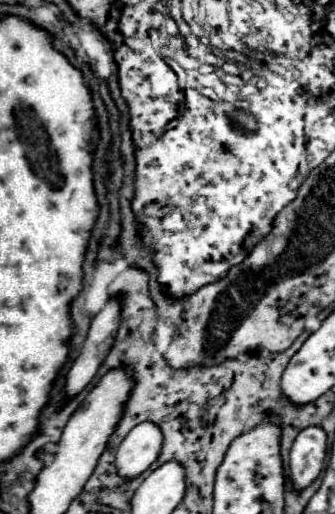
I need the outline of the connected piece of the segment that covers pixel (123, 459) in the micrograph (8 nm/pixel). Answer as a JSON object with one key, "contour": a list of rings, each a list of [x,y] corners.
{"contour":[[[151,422],[135,426],[117,448],[115,454],[117,474],[125,480],[137,478],[157,460],[161,442],[163,434],[159,434],[159,428],[151,426]]]}

